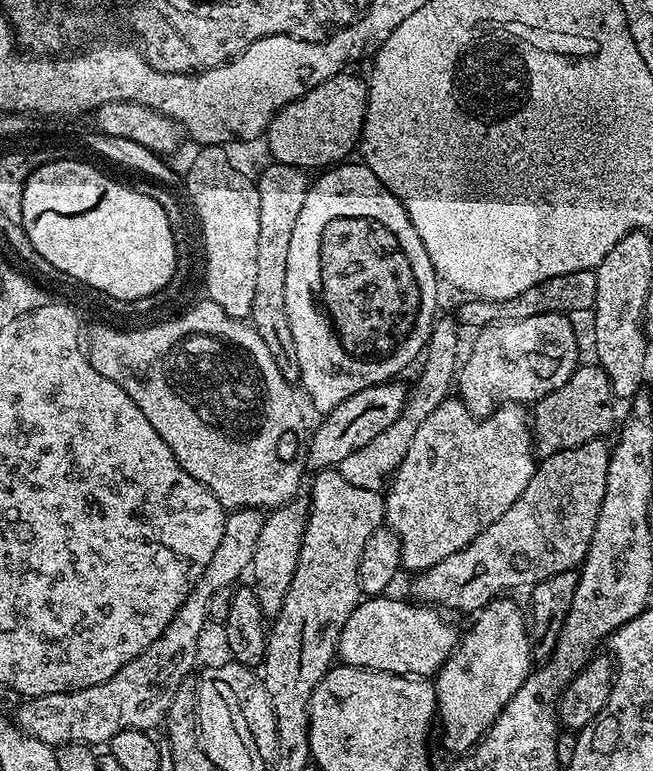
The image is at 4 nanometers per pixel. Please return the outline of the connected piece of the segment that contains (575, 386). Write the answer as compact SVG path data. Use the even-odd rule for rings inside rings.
M595 362L581 363L566 378L558 390L535 401L530 412L534 447L541 457L562 450L570 450L579 444L607 437L607 432L617 423L616 408L610 378L606 378L600 365Z

